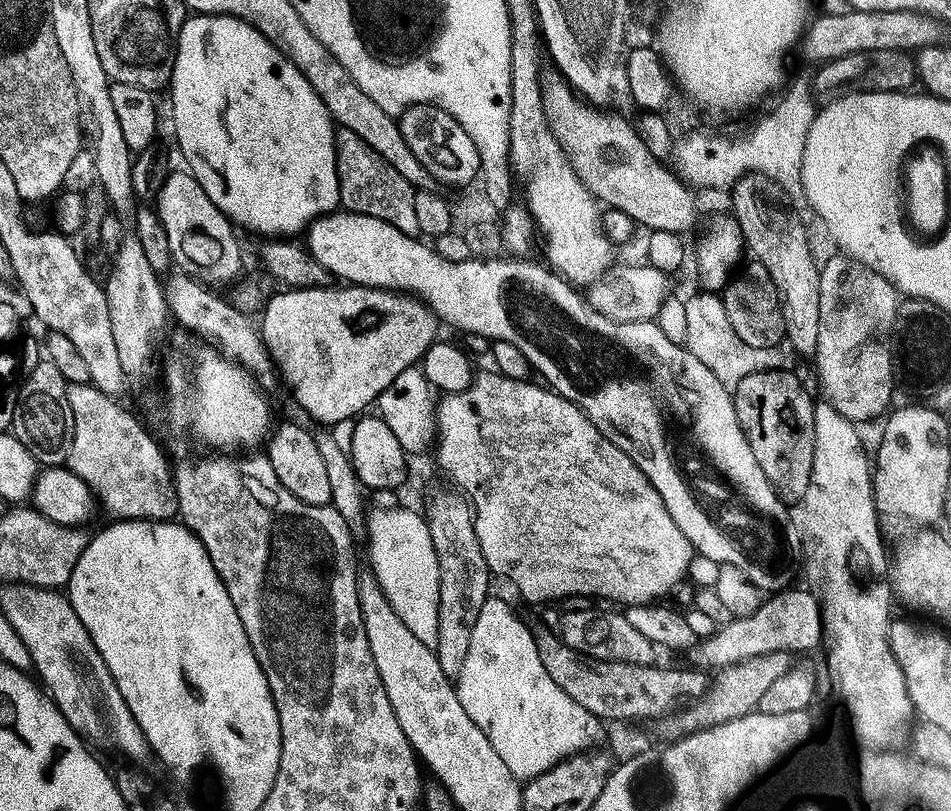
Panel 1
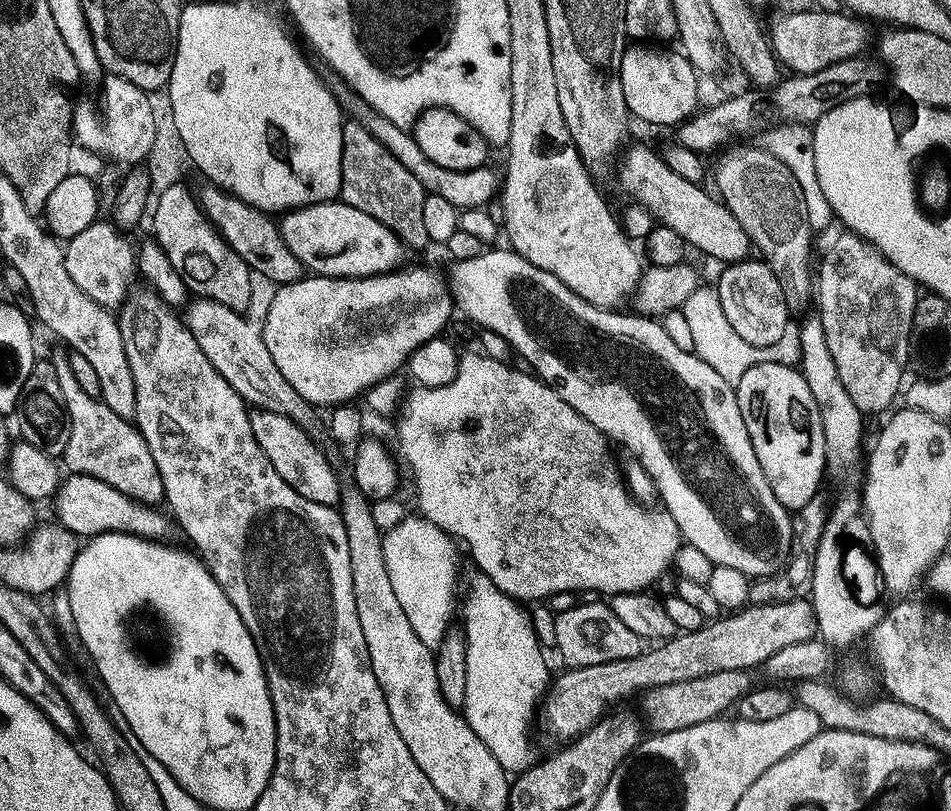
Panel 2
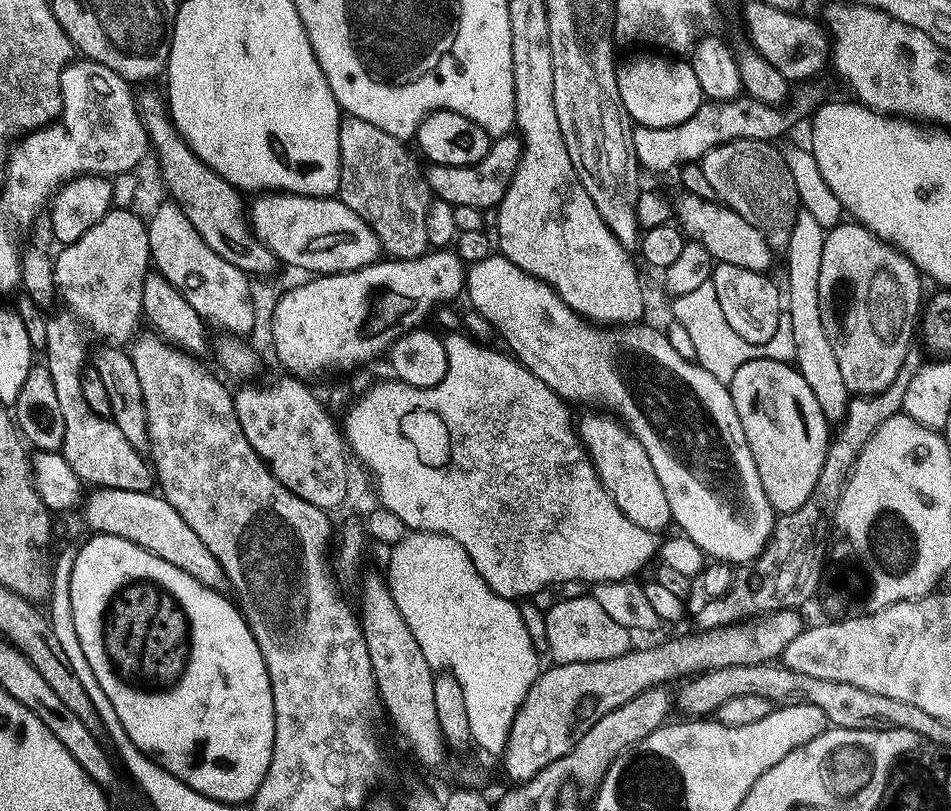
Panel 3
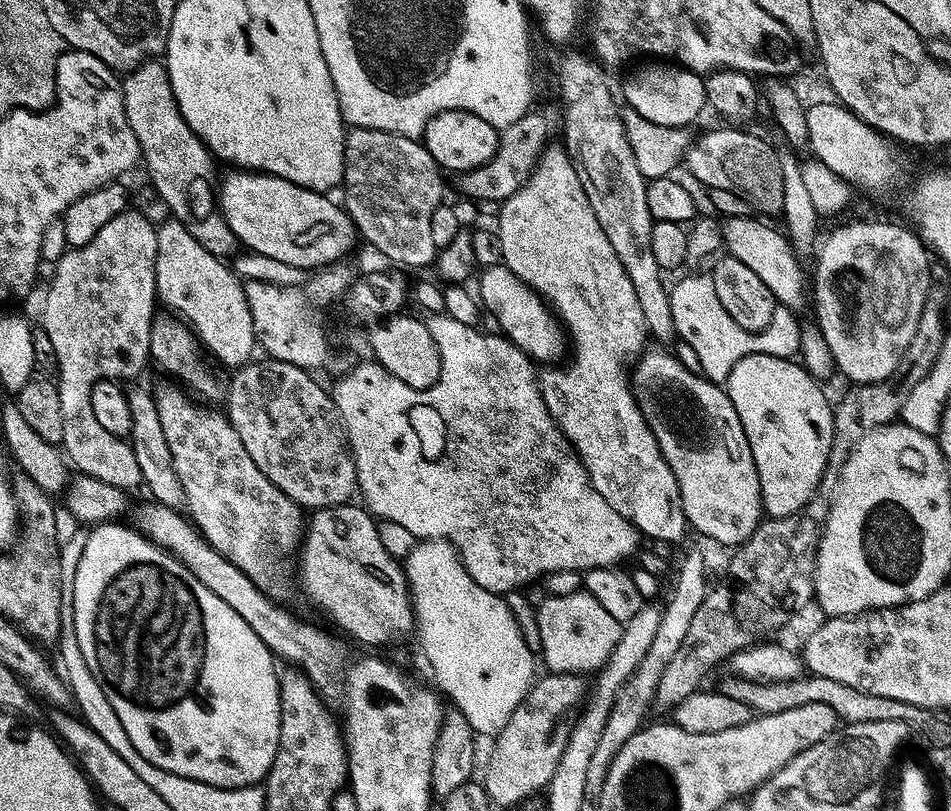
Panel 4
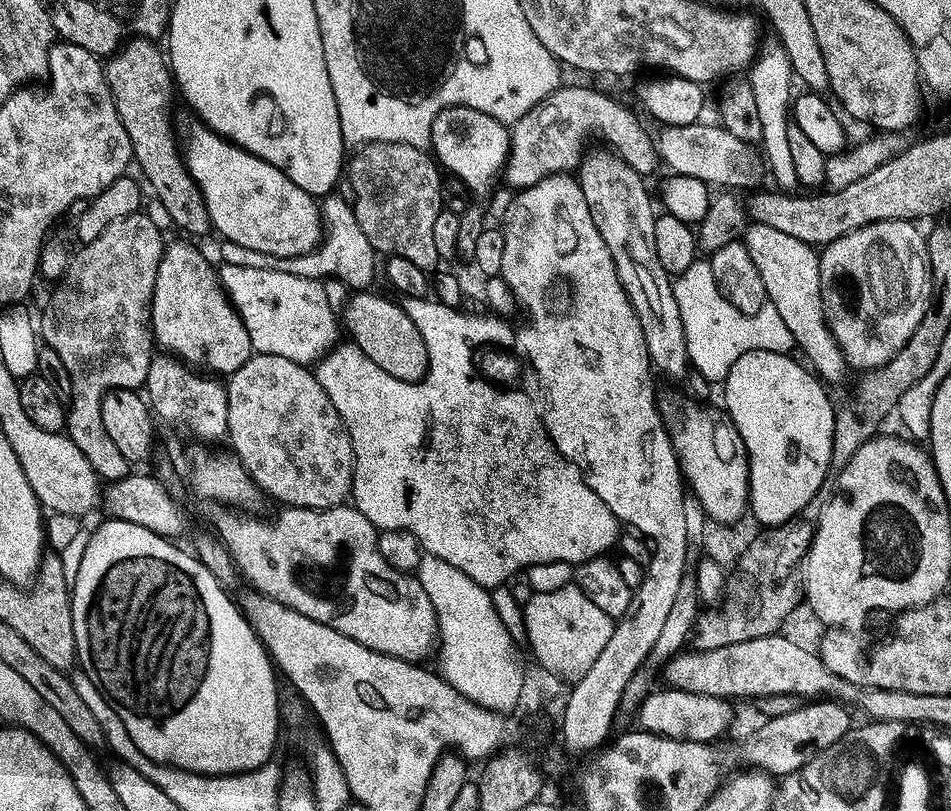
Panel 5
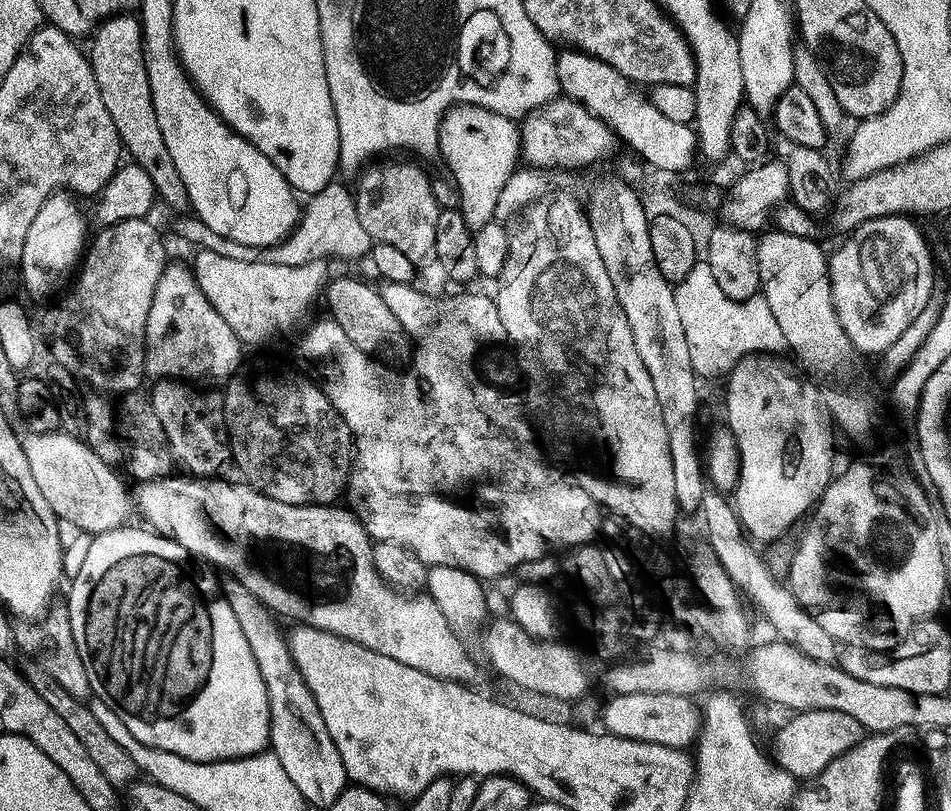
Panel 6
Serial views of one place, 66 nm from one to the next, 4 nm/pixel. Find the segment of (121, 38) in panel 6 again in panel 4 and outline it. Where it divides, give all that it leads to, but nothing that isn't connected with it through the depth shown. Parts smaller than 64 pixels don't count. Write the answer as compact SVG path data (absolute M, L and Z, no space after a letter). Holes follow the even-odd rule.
M159 59L145 60L143 64L133 68L122 80L122 102L126 110L126 122L130 122L130 130L134 130L134 138L140 143L140 158L142 168L148 171L148 184L156 196L165 202L168 215L173 220L182 222L210 254L221 258L232 258L237 255L238 241L234 230L226 222L220 212L218 203L218 175L216 176L217 161L205 144L196 137L194 130L182 118L178 110L178 102L174 98L174 90L170 86L167 67Z

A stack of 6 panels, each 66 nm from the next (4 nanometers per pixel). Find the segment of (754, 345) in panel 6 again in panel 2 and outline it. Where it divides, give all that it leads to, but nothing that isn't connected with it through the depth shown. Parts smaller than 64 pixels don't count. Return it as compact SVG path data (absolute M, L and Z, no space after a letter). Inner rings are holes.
M715 287L696 288L694 294L690 294L690 298L686 298L682 315L684 315L684 324L688 327L688 336L692 339L691 351L700 356L702 362L706 362L706 366L718 370L718 374L722 374L722 378L726 378L728 384L736 385L742 378L742 374L746 374L746 370L750 370L750 366L758 366L762 362L793 366L800 363L799 323L790 322L786 326L785 332L782 333L782 338L778 338L778 342L774 342L770 346L754 346L750 342L746 342L746 338L734 334L734 326L730 326L730 322L726 322L726 314L722 314L722 302L718 302Z

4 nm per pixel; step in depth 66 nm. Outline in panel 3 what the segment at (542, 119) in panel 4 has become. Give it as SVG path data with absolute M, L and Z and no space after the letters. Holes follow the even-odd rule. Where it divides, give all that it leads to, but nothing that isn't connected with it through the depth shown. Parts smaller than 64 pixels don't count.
M519 135L497 136L488 145L488 153L470 166L442 166L429 163L426 168L428 188L433 197L445 200L457 210L463 208L495 209L502 202L520 161L522 141Z

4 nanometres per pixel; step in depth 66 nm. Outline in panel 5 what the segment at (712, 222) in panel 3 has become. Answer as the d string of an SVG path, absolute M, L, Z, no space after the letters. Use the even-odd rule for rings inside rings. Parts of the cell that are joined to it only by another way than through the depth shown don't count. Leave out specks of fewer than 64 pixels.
M755 222L745 227L742 242L746 250L750 250L750 258L754 266L758 266L758 274L762 274L762 286L766 286L768 295L767 303L772 304L782 317L782 322L786 322L793 345L804 351L803 359L821 381L829 385L838 383L850 372L850 365L824 317L817 249L806 242L798 242L798 238L790 234L781 234L779 230Z

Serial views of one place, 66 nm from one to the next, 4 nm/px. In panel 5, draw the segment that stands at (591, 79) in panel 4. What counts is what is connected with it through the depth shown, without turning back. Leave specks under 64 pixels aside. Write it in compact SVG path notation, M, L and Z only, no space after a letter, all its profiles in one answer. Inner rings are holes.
M585 151L578 169L578 179L586 197L590 218L606 248L610 250L619 281L638 314L651 365L668 376L678 378L688 370L689 365L685 331L682 330L678 304L674 299L671 275L662 266L656 251L656 210L645 186L647 183L640 173L615 152L592 151Z

